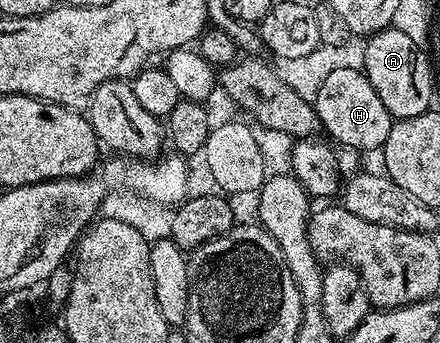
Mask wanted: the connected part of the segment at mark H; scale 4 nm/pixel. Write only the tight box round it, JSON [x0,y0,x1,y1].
[314,68,394,152]

